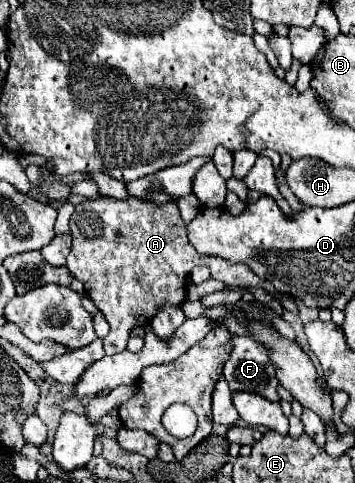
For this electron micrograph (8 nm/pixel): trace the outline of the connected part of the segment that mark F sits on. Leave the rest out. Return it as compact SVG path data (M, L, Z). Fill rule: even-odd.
M233 337L233 351L225 363L223 377L231 391L249 391L269 401L281 401L277 393L279 381L267 349L251 337Z

